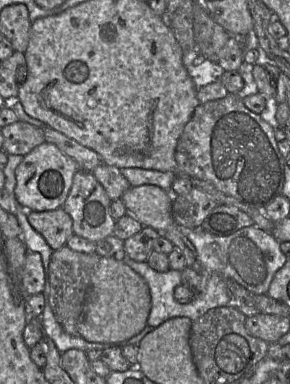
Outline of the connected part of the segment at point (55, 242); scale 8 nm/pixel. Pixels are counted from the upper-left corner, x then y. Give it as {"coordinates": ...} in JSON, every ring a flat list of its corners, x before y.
{"coordinates":[[63,209,30,212,27,216,30,225,55,251,66,246,74,235,71,216]]}

